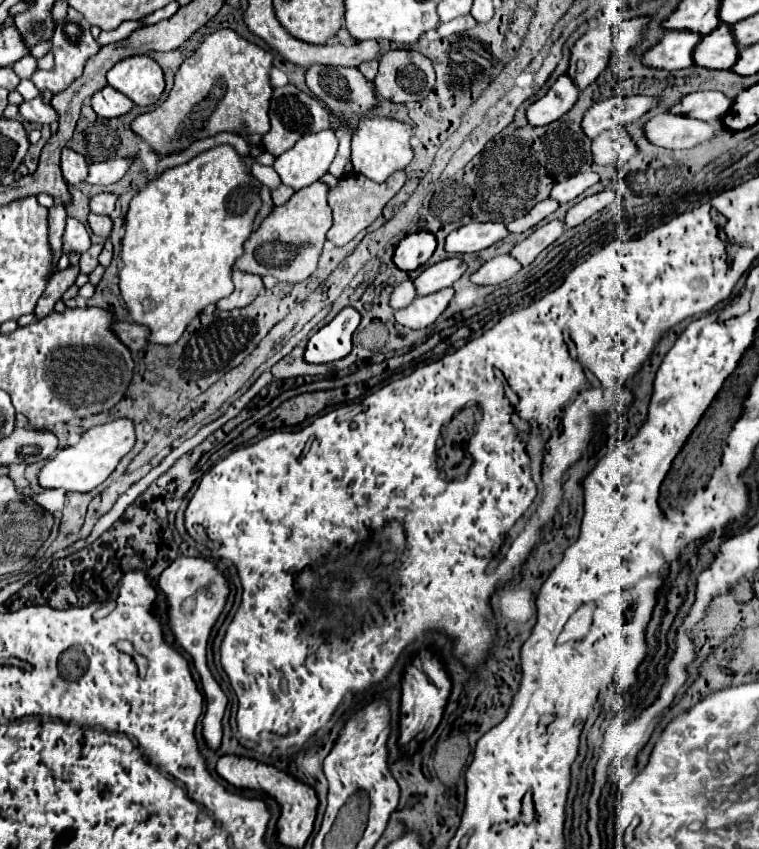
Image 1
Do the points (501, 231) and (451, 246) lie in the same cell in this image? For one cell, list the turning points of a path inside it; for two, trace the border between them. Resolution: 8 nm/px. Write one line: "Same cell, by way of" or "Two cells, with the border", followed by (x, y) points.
Same cell, by way of (494, 234)

